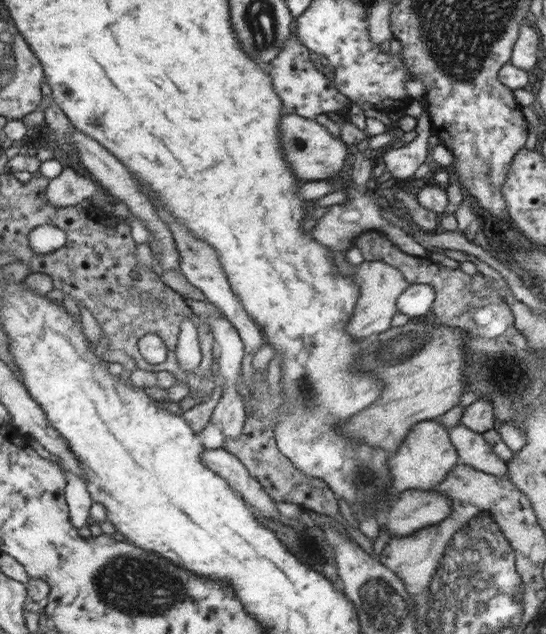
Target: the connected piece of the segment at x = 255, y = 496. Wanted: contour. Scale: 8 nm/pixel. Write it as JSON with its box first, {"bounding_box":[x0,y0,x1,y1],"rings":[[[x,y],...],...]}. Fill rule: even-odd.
{"bounding_box":[202,447,281,520],"rings":[[[224,447],[221,449],[205,449],[202,453],[202,461],[206,462],[210,469],[225,477],[233,489],[240,491],[242,497],[253,508],[257,508],[263,516],[281,520],[275,513],[274,500],[270,493],[264,489],[264,485],[250,474],[248,466],[239,459],[234,453],[227,451]]]}

